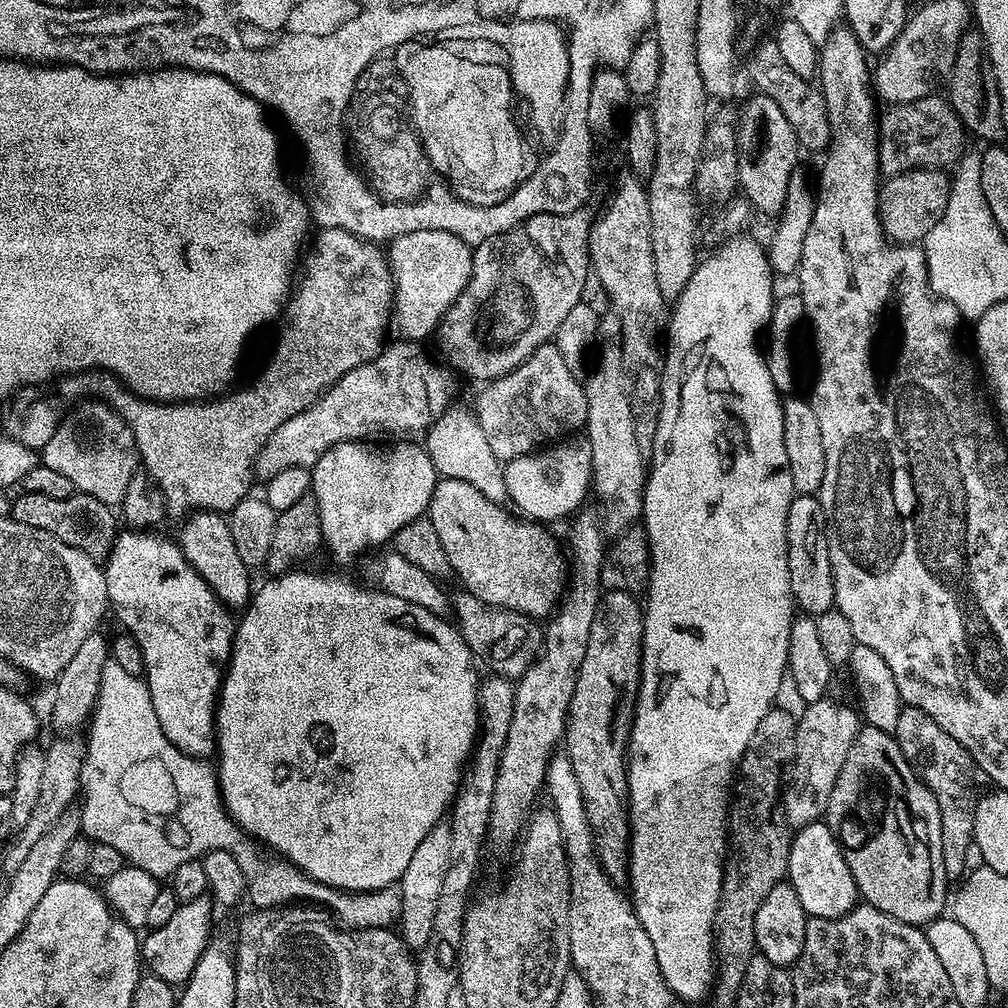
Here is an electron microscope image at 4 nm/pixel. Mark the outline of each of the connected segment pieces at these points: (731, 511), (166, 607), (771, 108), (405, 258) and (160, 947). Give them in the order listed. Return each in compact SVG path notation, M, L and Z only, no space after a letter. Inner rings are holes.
M736 234L736 235L733 235L733 236L732 236L732 237L731 237L731 238L728 238L728 241L726 241L726 242L725 242L725 244L724 244L724 245L722 245L722 246L721 246L721 248L720 248L720 249L718 249L718 250L717 250L717 252L716 252L716 253L714 253L714 254L713 254L713 256L708 256L708 257L706 257L706 258L705 258L705 260L704 260L704 257L703 257L703 259L701 259L701 260L700 260L700 261L699 261L699 263L697 263L697 265L696 265L696 269L695 269L695 270L694 270L694 274L693 274L693 275L692 275L692 277L691 277L691 278L690 278L690 282L686 282L686 286L685 286L685 287L684 287L684 289L683 289L683 290L682 290L682 294L681 294L681 295L680 295L680 297L679 297L679 299L677 299L677 300L676 300L676 301L675 301L675 302L674 302L674 308L676 308L676 310L675 310L675 311L674 311L674 312L673 312L673 314L672 314L672 311L671 311L671 314L670 314L670 319L669 319L669 320L668 320L668 321L667 321L667 324L666 324L666 351L665 351L665 352L664 352L664 353L663 353L663 356L662 356L662 371L661 371L661 374L660 374L660 413L659 413L659 414L658 414L658 430L657 430L657 431L656 431L656 433L655 433L655 434L654 434L654 446L653 446L653 447L652 447L652 451L651 451L651 453L650 453L650 467L649 467L649 468L648 468L648 469L647 469L647 472L646 472L646 479L645 479L645 482L644 482L644 510L643 510L643 513L642 513L642 527L643 527L643 530L644 530L644 534L645 534L645 536L647 536L647 538L648 538L648 558L649 558L649 561L650 561L650 563L649 563L649 566L648 566L648 583L647 583L647 585L646 585L646 597L647 597L647 596L648 596L648 601L647 601L647 600L646 600L646 599L645 599L645 600L644 600L644 601L643 601L643 604L642 604L642 611L643 611L643 614L644 614L644 637L643 637L643 638L642 638L642 646L641 646L641 647L640 647L640 691L639 691L639 692L637 692L637 693L636 693L636 712L635 712L635 713L634 713L634 715L633 715L633 716L632 716L632 732L631 732L631 733L629 733L629 735L628 735L628 755L627 755L627 757L626 757L626 759L627 759L627 761L628 761L628 818L629 818L629 821L630 821L630 823L631 823L631 826L632 826L632 839L631 839L631 841L630 841L630 843L629 843L629 846L628 846L628 878L629 878L629 881L630 881L630 889L631 889L631 888L632 888L632 896L631 896L631 892L630 892L630 903L631 903L631 906L632 906L632 910L633 910L633 912L635 912L635 914L636 914L636 917L637 917L637 918L638 918L638 922L640 922L640 923L641 923L641 924L642 924L642 930L646 930L646 934L648 934L648 935L649 935L649 936L650 936L650 942L654 942L654 958L658 958L658 970L662 970L662 978L663 978L663 979L664 979L664 981L665 981L665 982L666 982L666 986L667 986L667 987L668 987L668 989L670 989L670 990L671 990L671 991L672 991L672 992L673 992L673 994L674 994L674 995L676 995L676 996L677 996L677 997L678 997L678 998L679 998L679 1000L682 1000L682 1001L685 1001L685 1002L691 1002L691 1000L700 1000L700 999L702 999L702 998L703 998L703 996L704 996L704 999L705 999L705 997L707 997L707 996L708 996L708 995L709 995L709 993L711 993L711 991L712 991L712 986L713 986L713 983L714 983L714 981L715 981L715 979L716 979L716 950L715 950L715 947L714 947L714 929L715 929L715 927L716 927L716 911L717 911L717 910L718 910L718 902L719 902L719 901L720 901L720 887L721 887L721 886L722 886L722 878L723 878L723 877L724 877L724 862L725 862L725 859L726 859L726 853L727 853L727 850L728 850L728 809L729 809L729 807L730 807L730 789L731 789L731 788L732 788L732 787L733 787L733 784L734 784L734 777L735 777L735 775L736 775L736 773L737 773L737 771L738 771L738 769L739 769L739 767L740 767L740 759L741 759L741 758L742 758L742 754L743 754L743 753L744 753L744 751L745 751L745 750L746 750L746 746L750 746L750 738L754 738L754 730L758 730L758 722L762 722L762 718L766 718L766 714L767 714L767 713L768 713L768 711L770 711L770 709L771 709L771 708L772 708L772 707L774 707L774 705L775 705L775 704L776 704L776 703L777 703L777 700L776 700L776 695L778 695L778 694L779 694L779 692L780 692L780 683L782 683L782 682L783 682L783 680L784 680L784 683L785 683L785 680L786 680L786 669L787 669L787 667L788 667L788 647L789 647L789 646L790 646L790 626L791 626L791 625L792 625L792 622L793 622L793 619L794 619L794 601L793 601L793 599L792 599L792 591L791 591L791 590L790 590L790 570L789 570L789 569L788 569L788 539L787 539L787 538L786 538L786 518L787 518L787 517L788 517L788 511L789 511L789 510L790 510L790 506L791 506L791 505L792 505L792 501L793 501L793 499L794 499L794 493L793 493L793 491L792 491L792 479L791 479L791 478L790 478L790 462L789 462L789 461L788 461L788 459L787 459L787 458L786 458L786 446L785 446L785 445L784 445L784 406L783 406L783 403L782 403L782 396L779 396L779 394L778 394L778 393L776 393L776 388L775 388L775 386L774 386L774 385L772 385L772 376L773 376L773 373L772 373L772 372L771 372L771 371L770 371L770 368L769 368L769 365L768 365L768 364L767 364L767 363L766 363L766 360L765 360L765 364L766 364L766 365L764 365L764 360L763 360L763 358L762 358L762 357L760 357L760 352L759 352L759 350L758 350L758 349L756 349L756 335L758 335L758 334L759 334L759 332L760 332L760 327L762 327L762 326L763 326L763 324L764 324L764 327L765 327L765 325L767 325L767 324L768 324L768 323L769 323L769 320L770 320L770 317L771 317L771 315L772 315L772 306L773 306L773 303L774 303L774 295L773 295L773 296L772 296L772 280L773 280L773 281L774 281L774 273L773 273L773 271L772 271L772 269L771 269L771 267L770 267L770 265L769 265L769 262L768 262L768 253L767 253L767 251L765 251L765 249L764 249L764 248L763 248L763 247L762 247L762 244L759 244L759 242L758 242L758 241L756 241L756 240L751 240L751 238L750 238L750 237L748 237L748 236L744 236L744 235L745 235L745 234Z
M124 530L119 533L112 547L112 553L108 555L108 559L103 561L102 567L104 577L106 578L106 594L108 595L108 603L111 611L116 611L116 616L120 619L120 624L127 635L132 636L138 642L138 646L142 650L142 658L144 659L144 676L148 681L148 689L150 690L150 698L154 702L154 714L158 714L158 722L162 726L162 734L166 734L166 738L170 738L170 742L178 749L182 750L188 756L197 758L208 758L215 753L216 750L216 701L220 699L220 686L224 682L224 674L228 667L228 659L232 656L232 640L236 637L237 621L234 619L233 613L228 605L223 604L214 594L214 590L210 590L210 586L206 586L206 582L194 570L194 566L190 566L190 562L186 562L183 552L180 551L179 543L167 540L164 536L155 536L152 530Z
M753 95L745 102L744 109L740 112L740 120L735 121L740 175L738 184L742 192L749 196L747 199L755 211L757 208L758 211L772 216L771 218L776 218L784 208L792 172L798 167L796 155L801 154L802 148L777 102L768 96Z
M414 230L390 241L386 248L394 289L390 328L399 339L424 342L439 329L446 310L470 278L472 253L468 242L446 230Z
M204 896L177 903L170 922L166 922L166 926L161 928L151 929L147 933L149 936L143 937L142 960L151 975L162 978L173 986L183 986L188 983L198 958L203 954L204 947L208 945L214 932L212 908L214 909L213 901Z

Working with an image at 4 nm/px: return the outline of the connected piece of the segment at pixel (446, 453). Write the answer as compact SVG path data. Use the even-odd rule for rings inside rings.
M471 407L448 408L442 414L442 418L438 418L432 427L427 429L427 436L428 457L434 462L441 477L468 482L470 486L474 486L474 490L480 490L495 504L504 504L508 500L502 461L496 457L494 450L490 450L490 442L486 442L486 434L482 434L482 426L476 420L475 411ZM468 468L476 473L468 473Z

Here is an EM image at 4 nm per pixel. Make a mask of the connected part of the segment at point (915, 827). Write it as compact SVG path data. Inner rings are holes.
M861 727L830 794L826 823L844 849L846 866L850 866L850 874L854 874L856 890L863 903L882 910L882 914L890 914L890 918L917 926L927 926L945 915L950 900L950 877L942 862L942 814L934 794L920 781L893 733Z

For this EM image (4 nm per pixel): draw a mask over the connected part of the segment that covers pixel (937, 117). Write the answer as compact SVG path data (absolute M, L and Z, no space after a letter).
M933 94L923 96L909 104L898 104L887 109L888 113L881 115L878 120L878 162L880 163L881 177L897 176L903 172L912 172L916 168L943 169L944 164L955 165L966 151L964 136L966 129L964 123L958 118L958 114L948 103L943 95Z

